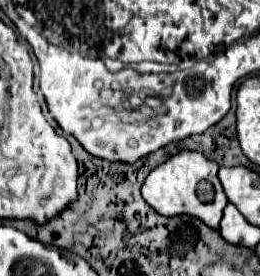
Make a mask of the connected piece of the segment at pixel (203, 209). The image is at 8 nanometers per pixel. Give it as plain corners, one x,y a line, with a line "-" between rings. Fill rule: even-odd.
181,150
179,154
171,156
169,160
165,160
161,166
157,166
155,170
149,172
149,176
145,178
143,184
143,198
147,200
147,204
151,208
155,208
159,214
163,216
177,216
177,214
193,214
197,218
201,218
207,226
211,228
219,228
219,220
223,214
223,208
227,206
227,196
221,188
221,182
217,178
217,170
219,164
205,158
201,152
193,152
193,150
-
199,180
209,180
215,188
215,198
211,202
201,202
197,198
197,184

